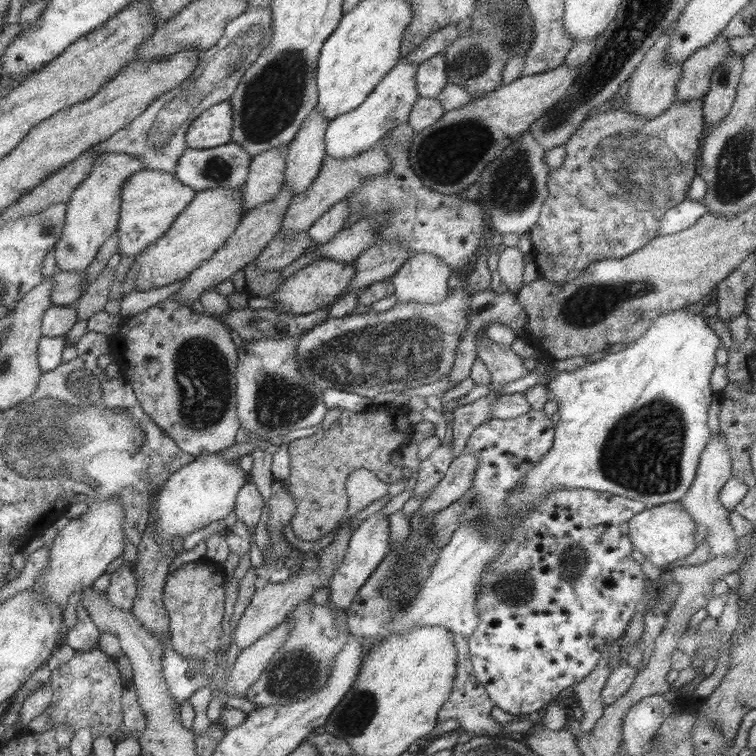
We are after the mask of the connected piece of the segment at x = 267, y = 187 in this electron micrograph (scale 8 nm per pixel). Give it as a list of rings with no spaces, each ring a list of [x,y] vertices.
[[[287,146],[263,150],[251,158],[245,183],[240,187],[240,210],[247,213],[269,203],[282,190]]]

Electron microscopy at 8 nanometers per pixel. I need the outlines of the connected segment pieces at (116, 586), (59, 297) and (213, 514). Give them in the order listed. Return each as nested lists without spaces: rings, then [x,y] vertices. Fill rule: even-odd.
[[[120,565],[108,575],[109,585],[104,591],[107,600],[115,608],[130,612],[137,588],[131,569]]]
[[[86,270],[81,273],[58,271],[51,275],[51,304],[55,306],[73,305],[87,288]]]
[[[221,454],[196,455],[192,462],[181,466],[162,484],[155,501],[155,538],[159,544],[171,544],[173,538],[183,538],[210,522],[222,519],[234,510],[237,491],[247,482],[247,470],[223,461]]]

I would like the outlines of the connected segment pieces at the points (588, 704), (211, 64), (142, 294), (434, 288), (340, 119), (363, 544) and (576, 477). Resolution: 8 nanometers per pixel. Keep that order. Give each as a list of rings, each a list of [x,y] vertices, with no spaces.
[[[608,651],[601,652],[601,658],[591,672],[580,682],[572,685],[573,694],[577,699],[577,706],[583,711],[582,720],[574,727],[581,735],[589,733],[595,722],[602,716],[604,705],[600,702],[600,691],[607,681],[609,670],[607,662],[610,659]]]
[[[271,6],[247,8],[243,14],[232,18],[223,29],[217,42],[207,50],[199,52],[199,61],[195,70],[183,82],[170,91],[158,96],[145,110],[129,124],[114,132],[106,141],[99,142],[91,151],[131,154],[143,162],[145,169],[163,170],[173,174],[177,158],[187,148],[185,131],[191,122],[203,110],[228,100],[233,94],[241,75],[257,59],[259,51],[271,42]]]
[[[175,280],[171,284],[165,284],[161,288],[150,288],[149,290],[139,291],[130,288],[129,292],[119,302],[119,314],[124,318],[127,315],[135,315],[140,311],[153,306],[155,303],[167,299],[185,283],[183,280]]]
[[[415,253],[391,276],[396,302],[435,304],[447,296],[447,278],[453,272],[434,255]]]
[[[400,58],[393,68],[383,75],[382,80],[375,85],[375,88],[357,108],[332,118],[323,135],[326,156],[331,156],[331,158],[355,156],[355,154],[370,149],[393,127],[407,123],[411,105],[419,97],[417,88],[415,88],[417,65],[419,64]]]
[[[375,512],[366,517],[357,528],[351,532],[345,555],[341,565],[335,569],[335,573],[331,575],[331,580],[328,584],[329,595],[328,598],[333,602],[335,608],[343,609],[351,604],[353,597],[369,576],[375,570],[375,566],[383,560],[383,556],[387,554],[389,549],[389,522],[388,515],[384,512]]]
[[[687,309],[669,311],[655,318],[655,321],[645,330],[645,333],[639,336],[634,342],[626,343],[623,350],[611,353],[607,352],[607,355],[603,356],[600,360],[585,363],[583,367],[572,370],[571,372],[554,370],[555,377],[549,383],[545,384],[547,388],[547,400],[555,400],[557,402],[556,411],[559,414],[558,423],[554,427],[553,442],[551,448],[547,450],[547,454],[543,454],[541,461],[534,468],[531,468],[523,478],[519,478],[521,479],[521,486],[515,488],[505,498],[505,501],[507,501],[507,504],[505,504],[507,510],[503,513],[507,513],[507,516],[505,516],[507,527],[513,527],[515,519],[523,519],[525,511],[529,511],[539,499],[543,499],[545,495],[553,493],[553,489],[559,489],[559,487],[609,492],[614,495],[630,498],[634,501],[643,502],[647,508],[665,502],[676,502],[682,498],[694,480],[699,462],[699,454],[705,448],[707,438],[709,438],[710,431],[707,427],[707,410],[711,398],[716,393],[711,390],[710,374],[712,373],[713,366],[716,364],[715,350],[722,343],[713,334],[713,330],[709,328],[707,320],[708,318],[702,316],[701,313],[689,313]]]

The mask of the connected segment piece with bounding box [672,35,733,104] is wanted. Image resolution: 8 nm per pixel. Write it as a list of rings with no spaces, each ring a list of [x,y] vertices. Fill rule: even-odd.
[[[718,35],[707,46],[701,46],[693,54],[689,54],[681,63],[681,75],[675,87],[675,104],[677,100],[703,100],[709,88],[711,71],[723,62],[723,59],[733,53],[728,39]]]

